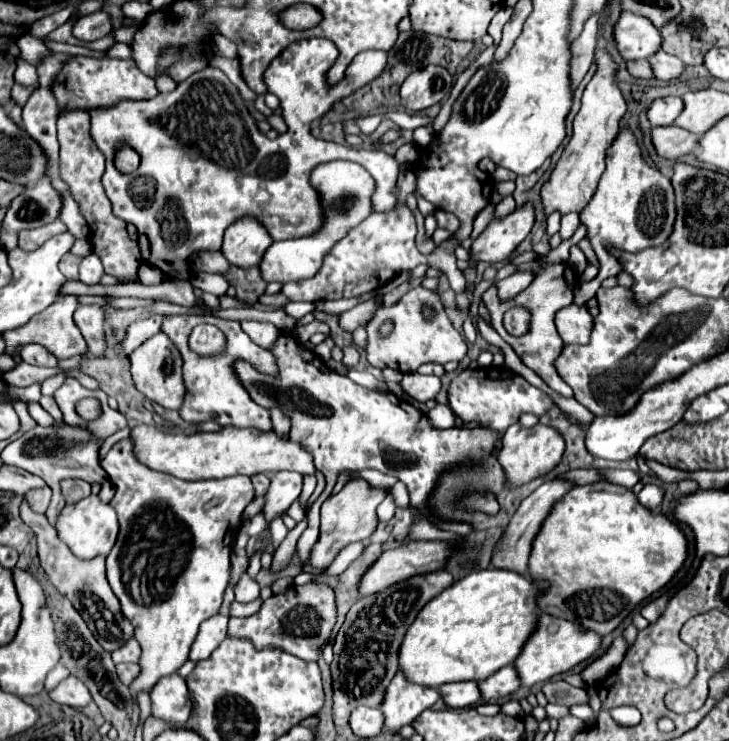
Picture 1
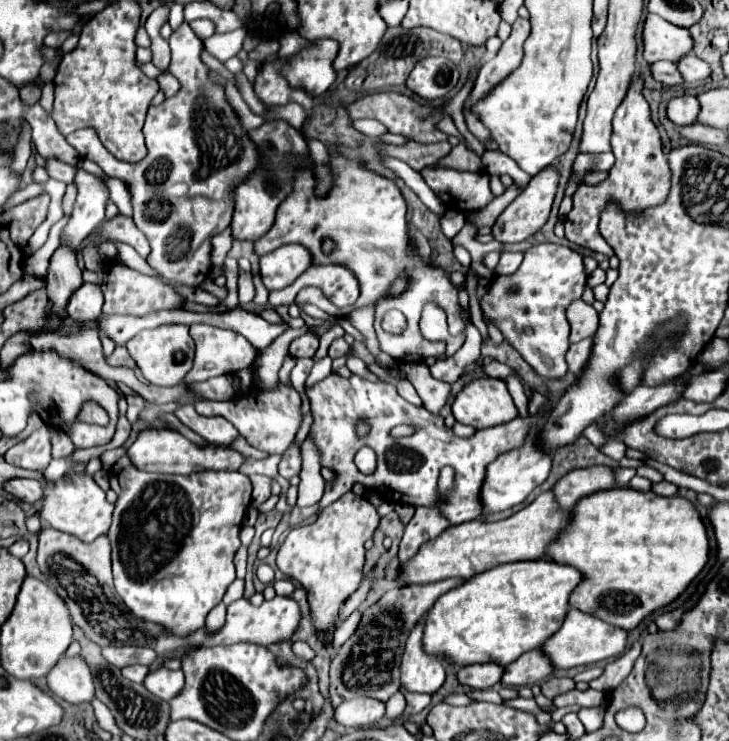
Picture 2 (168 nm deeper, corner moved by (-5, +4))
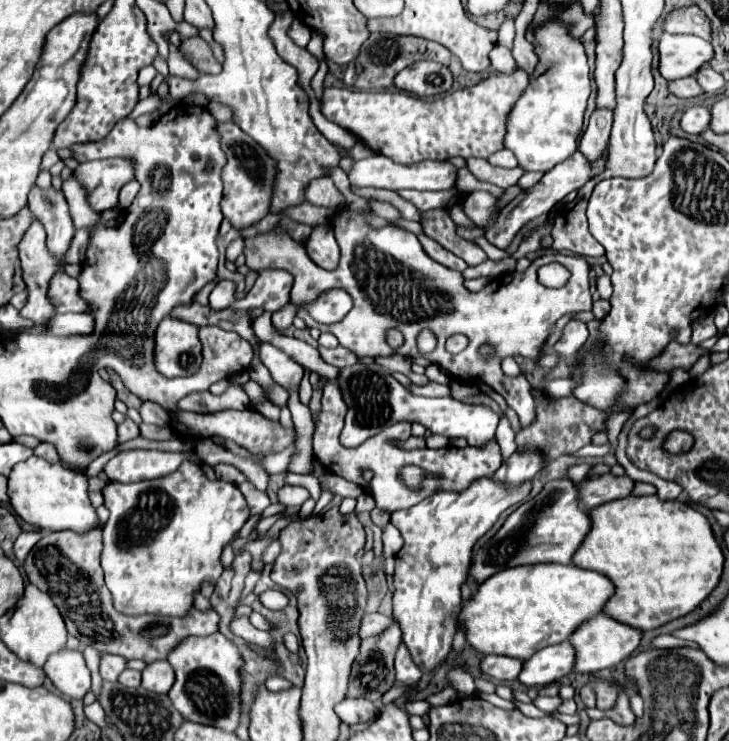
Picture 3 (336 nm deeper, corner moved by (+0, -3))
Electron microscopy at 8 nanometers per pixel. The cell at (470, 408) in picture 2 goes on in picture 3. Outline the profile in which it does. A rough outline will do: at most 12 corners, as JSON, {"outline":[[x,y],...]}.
{"outline":[[375,362],[343,368],[349,406],[341,444],[377,426],[421,422],[433,434],[483,446],[491,408],[417,398]]}

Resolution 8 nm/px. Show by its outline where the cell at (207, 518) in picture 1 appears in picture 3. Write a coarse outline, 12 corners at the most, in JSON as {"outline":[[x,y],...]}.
{"outline":[[185,460],[109,482],[101,566],[127,616],[189,616],[249,518]]}

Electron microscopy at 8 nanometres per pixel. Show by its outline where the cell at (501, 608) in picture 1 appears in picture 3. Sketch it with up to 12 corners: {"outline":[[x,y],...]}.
{"outline":[[517,566],[461,604],[481,654],[529,660],[601,612],[613,584]]}

